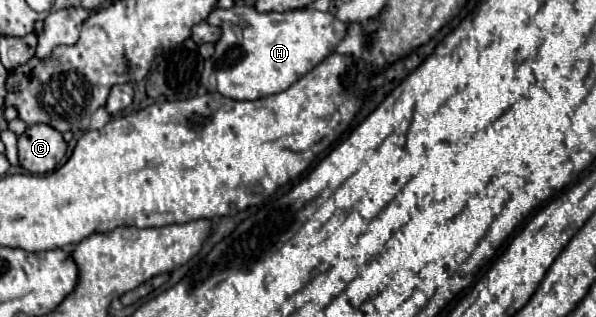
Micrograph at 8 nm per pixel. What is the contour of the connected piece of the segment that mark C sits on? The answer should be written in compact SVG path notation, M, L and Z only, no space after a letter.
M28 125L18 137L18 161L34 173L50 173L66 155L66 141L50 125Z

